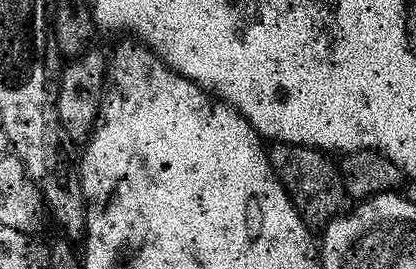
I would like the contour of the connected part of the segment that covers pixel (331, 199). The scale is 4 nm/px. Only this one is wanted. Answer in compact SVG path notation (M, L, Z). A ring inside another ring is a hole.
M274 143L268 151L268 166L274 170L274 178L282 190L288 193L290 206L298 211L298 218L305 223L307 228L324 229L333 219L343 218L351 210L352 200L349 193L344 189L342 172L339 164L334 163L329 154L325 151L319 151L317 147L305 147L295 143Z

